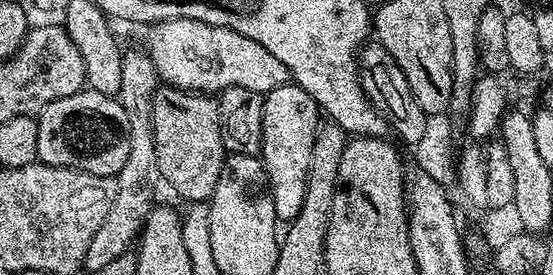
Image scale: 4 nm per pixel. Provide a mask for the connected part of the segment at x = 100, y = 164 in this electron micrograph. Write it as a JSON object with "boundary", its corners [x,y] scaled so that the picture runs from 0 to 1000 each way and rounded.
{"boundary":[[[154,324],[72,393],[65,451],[69,455],[65,575],[74,593],[92,607],[125,607],[156,629],[204,644],[217,625],[221,600],[228,600],[228,571],[235,560],[235,469],[215,356]]]}

